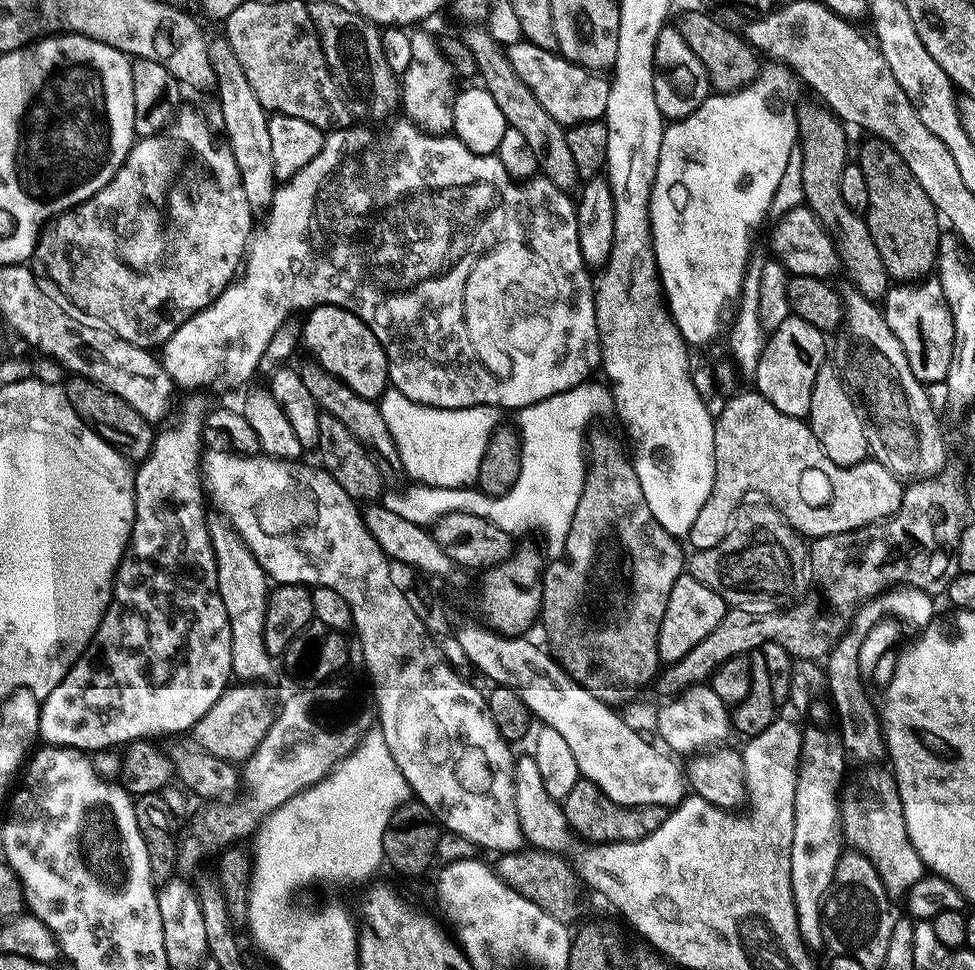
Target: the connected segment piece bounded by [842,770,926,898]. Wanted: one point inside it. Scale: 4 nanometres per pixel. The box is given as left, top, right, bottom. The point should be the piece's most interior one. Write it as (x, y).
(874, 824)

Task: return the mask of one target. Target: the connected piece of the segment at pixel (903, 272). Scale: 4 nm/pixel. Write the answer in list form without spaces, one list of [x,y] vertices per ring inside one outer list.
[[[864,138],[860,144],[858,163],[866,177],[866,190],[870,190],[870,202],[863,218],[868,224],[870,238],[878,246],[882,266],[896,282],[915,282],[927,277],[937,267],[939,244],[942,239],[942,220],[936,207],[926,198],[926,190],[918,186],[910,166],[885,140]]]

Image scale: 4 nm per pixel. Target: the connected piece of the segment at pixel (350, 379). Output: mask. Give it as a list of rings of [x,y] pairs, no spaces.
[[[329,304],[311,309],[307,313],[306,319],[308,321],[305,322],[304,328],[302,327],[303,347],[308,347],[309,354],[328,371],[327,375],[342,381],[354,394],[367,400],[379,401],[380,397],[384,395],[384,391],[390,386],[388,359],[378,338],[374,338],[374,334],[366,326],[366,322],[362,322],[362,318],[358,318],[350,310]]]

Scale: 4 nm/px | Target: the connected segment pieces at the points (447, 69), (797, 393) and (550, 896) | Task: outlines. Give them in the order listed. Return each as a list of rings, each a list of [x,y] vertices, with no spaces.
[[[412,30],[408,32],[408,37],[410,38],[410,66],[406,66],[406,70],[402,73],[402,79],[399,81],[400,104],[402,105],[402,109],[404,108],[403,115],[407,117],[407,119],[411,120],[412,123],[418,125],[419,128],[424,129],[425,132],[430,132],[433,134],[448,134],[452,132],[452,123],[454,122],[454,102],[456,101],[456,94],[458,91],[458,77],[455,70],[453,70],[450,66],[448,59],[444,57],[444,52],[440,48],[439,39],[437,39],[435,35],[432,37],[428,32],[416,31],[420,30]]]
[[[789,315],[782,326],[778,326],[767,337],[764,352],[754,373],[755,391],[760,392],[782,414],[790,414],[801,418],[812,411],[812,391],[814,378],[818,378],[818,370],[825,367],[824,360],[825,333],[819,332],[810,322],[800,316]]]
[[[531,846],[515,852],[505,852],[495,861],[494,867],[500,877],[507,882],[515,892],[521,892],[530,902],[534,902],[550,918],[571,925],[572,920],[579,921],[580,888],[582,880],[566,861],[560,852],[543,852],[540,848]]]

